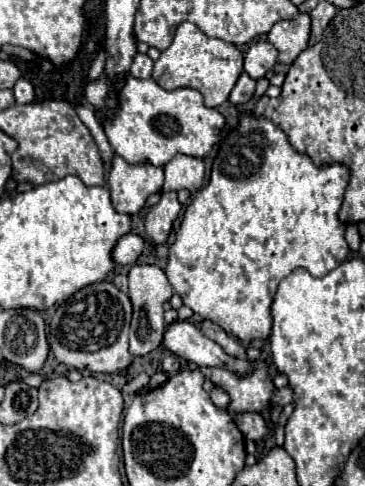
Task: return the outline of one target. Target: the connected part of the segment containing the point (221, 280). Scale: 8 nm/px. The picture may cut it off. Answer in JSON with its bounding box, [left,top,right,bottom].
[165,113,349,343]

